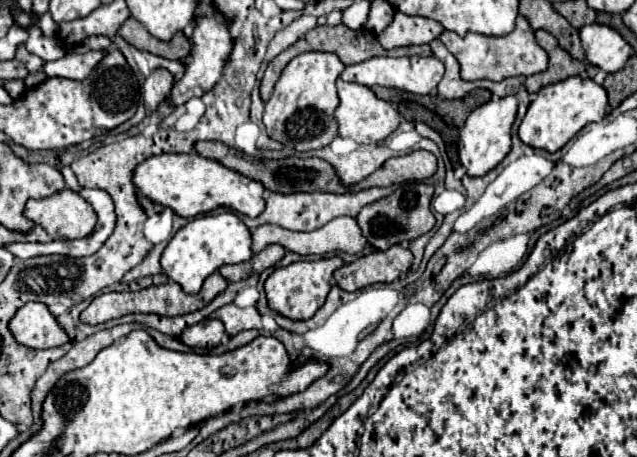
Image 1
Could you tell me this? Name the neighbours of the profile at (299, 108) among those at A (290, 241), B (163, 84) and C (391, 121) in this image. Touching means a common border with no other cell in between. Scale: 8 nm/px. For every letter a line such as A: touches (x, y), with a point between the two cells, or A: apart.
A: apart
B: apart
C: touches (337, 106)

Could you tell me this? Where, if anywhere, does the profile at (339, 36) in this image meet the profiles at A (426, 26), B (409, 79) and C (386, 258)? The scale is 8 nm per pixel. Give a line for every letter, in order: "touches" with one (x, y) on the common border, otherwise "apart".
A: touches (380, 44)
B: touches (367, 60)
C: apart

